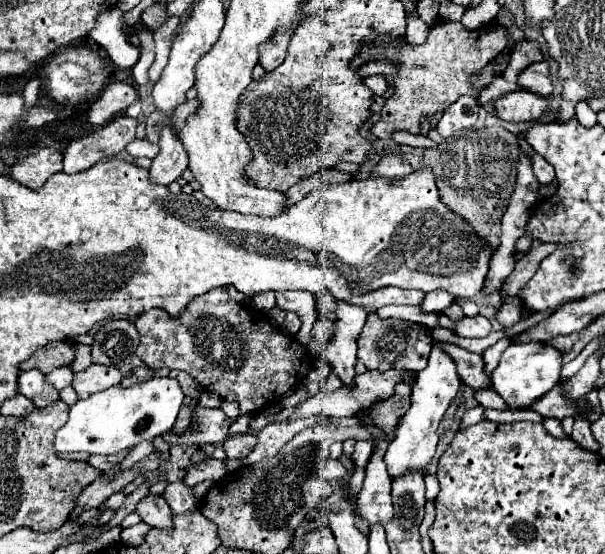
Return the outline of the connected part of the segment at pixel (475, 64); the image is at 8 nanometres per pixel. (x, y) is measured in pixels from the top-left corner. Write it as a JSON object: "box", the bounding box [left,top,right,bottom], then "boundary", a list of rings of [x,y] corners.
{"box":[372,23,506,139],"boundary":[[[434,23],[430,27],[430,37],[424,45],[408,45],[404,39],[402,41],[402,49],[400,49],[400,61],[396,61],[398,73],[394,77],[394,85],[396,91],[390,99],[386,99],[386,107],[380,113],[382,119],[372,127],[372,133],[378,139],[392,139],[392,135],[396,131],[408,131],[408,133],[420,133],[420,117],[422,115],[436,115],[438,111],[446,111],[460,95],[470,95],[476,97],[472,85],[468,83],[468,79],[478,73],[480,69],[484,69],[490,61],[494,61],[494,57],[504,49],[506,45],[506,29],[500,27],[498,23],[492,23],[488,27],[482,27],[482,39],[480,39],[480,31],[466,31],[462,27],[462,23]]]}

